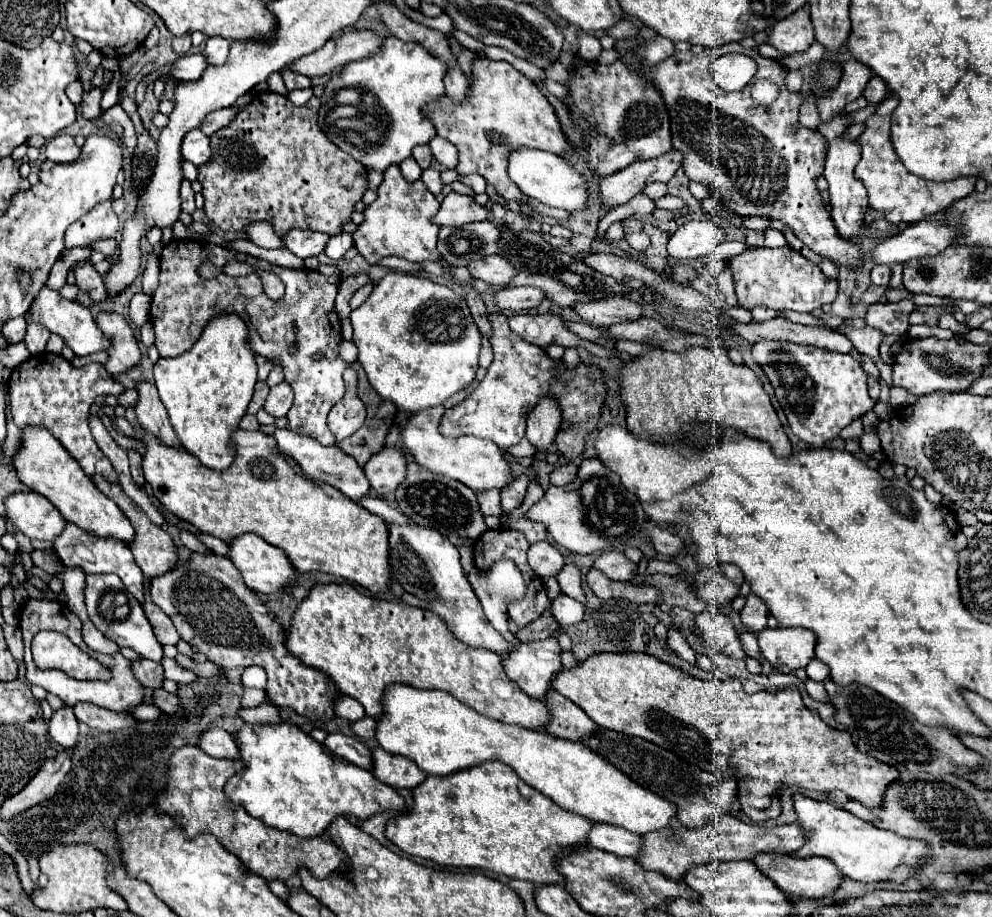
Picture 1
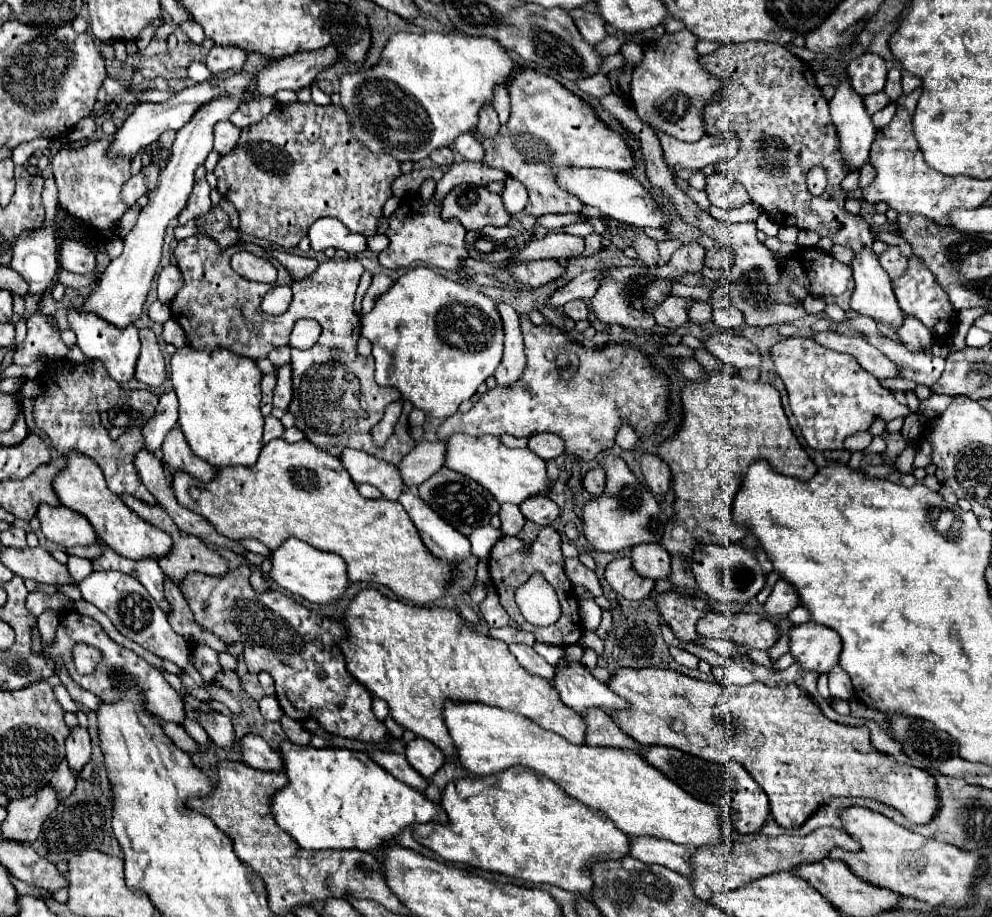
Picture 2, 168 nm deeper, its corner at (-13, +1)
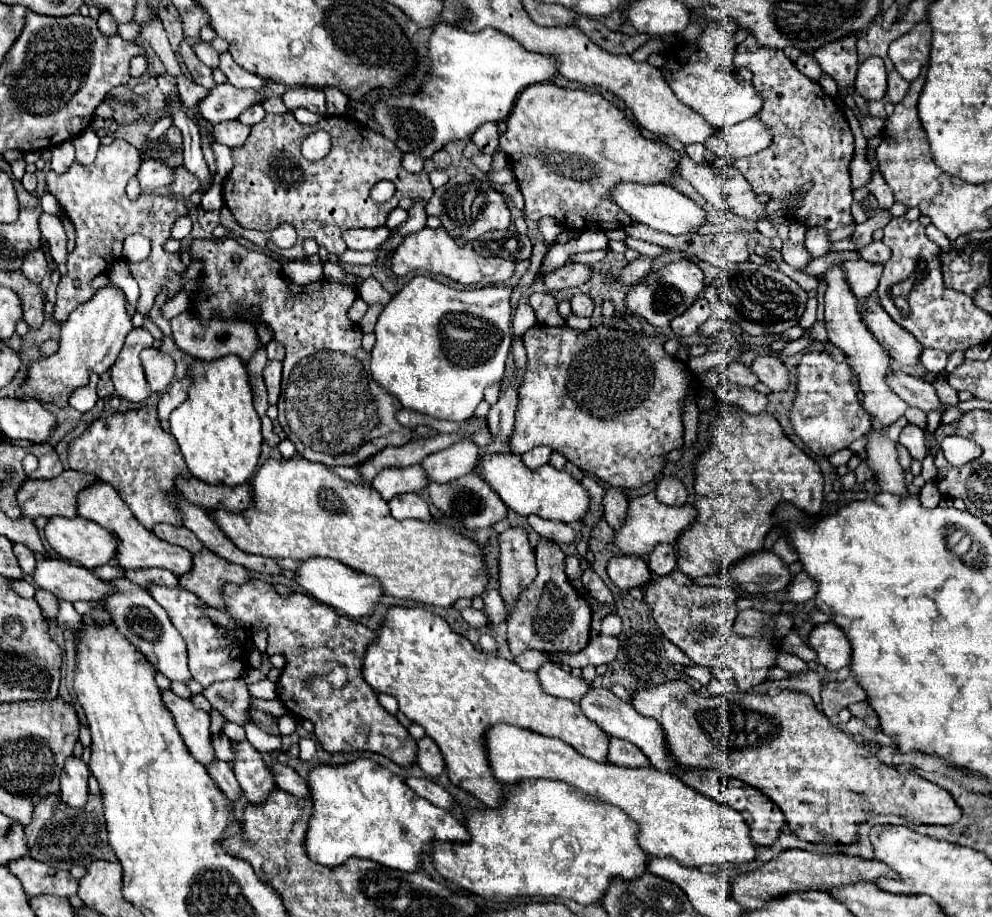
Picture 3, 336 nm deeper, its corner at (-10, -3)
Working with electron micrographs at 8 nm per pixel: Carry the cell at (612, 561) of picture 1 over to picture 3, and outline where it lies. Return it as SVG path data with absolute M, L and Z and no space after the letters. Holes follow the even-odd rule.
M660 544L648 556L648 568L652 574L666 576L676 568L676 550L674 544Z

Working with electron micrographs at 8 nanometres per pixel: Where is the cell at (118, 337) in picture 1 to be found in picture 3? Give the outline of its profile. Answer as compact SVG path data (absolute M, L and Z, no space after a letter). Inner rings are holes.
M146 348L140 352L144 374L152 392L164 392L174 376L174 360L156 348Z

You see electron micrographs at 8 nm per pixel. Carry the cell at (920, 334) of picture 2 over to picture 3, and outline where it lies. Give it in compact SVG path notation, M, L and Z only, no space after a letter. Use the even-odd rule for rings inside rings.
M924 348L922 356L920 356L920 364L932 374L942 374L944 366L946 366L946 360L948 360L948 356L944 352L930 350L930 348Z

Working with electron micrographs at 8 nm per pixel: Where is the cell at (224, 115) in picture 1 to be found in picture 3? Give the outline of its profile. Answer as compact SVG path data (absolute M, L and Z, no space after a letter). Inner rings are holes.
M256 104L256 106L248 108L248 112L244 112L244 116L240 116L240 122L246 124L246 126L254 126L254 124L258 124L264 116L266 116L266 112L264 112L262 104Z

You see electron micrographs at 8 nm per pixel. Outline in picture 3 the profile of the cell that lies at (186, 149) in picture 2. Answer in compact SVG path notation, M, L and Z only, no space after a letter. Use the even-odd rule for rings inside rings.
M116 284L100 288L88 302L80 304L66 322L62 322L58 352L48 358L40 358L30 366L28 382L22 388L20 398L30 396L56 402L58 406L66 406L68 394L74 388L88 384L88 370L94 370L96 374L110 370L132 328L132 316L126 310L126 296L122 288Z

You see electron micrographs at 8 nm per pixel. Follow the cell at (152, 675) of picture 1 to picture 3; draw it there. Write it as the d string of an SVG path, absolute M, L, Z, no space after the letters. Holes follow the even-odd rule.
M242 678L210 684L208 688L204 688L202 694L212 704L212 708L218 710L226 720L236 722L236 724L244 724L252 720L250 706L248 706L250 694Z

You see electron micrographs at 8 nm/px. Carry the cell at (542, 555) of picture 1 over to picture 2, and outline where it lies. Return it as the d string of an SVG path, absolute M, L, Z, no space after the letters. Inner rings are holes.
M567 558L565 560L565 574L567 578L575 584L575 586L583 586L587 588L593 596L601 596L603 588L599 584L599 578L593 570L589 570L587 566L583 566L579 562L579 558Z

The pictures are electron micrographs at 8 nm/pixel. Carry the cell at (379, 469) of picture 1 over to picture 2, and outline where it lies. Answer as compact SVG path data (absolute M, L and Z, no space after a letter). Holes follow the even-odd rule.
M419 442L401 462L399 470L407 486L419 486L445 466L445 442Z

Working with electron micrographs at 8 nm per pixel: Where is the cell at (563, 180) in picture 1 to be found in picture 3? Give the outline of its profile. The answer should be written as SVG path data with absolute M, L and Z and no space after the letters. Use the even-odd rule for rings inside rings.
M620 182L614 184L608 192L608 198L618 204L618 208L622 212L626 212L634 222L644 224L654 228L656 232L664 232L664 234L688 234L694 232L698 226L704 224L706 212L690 198L686 198L684 194L680 194L678 190L674 190L668 184L638 184L638 182Z

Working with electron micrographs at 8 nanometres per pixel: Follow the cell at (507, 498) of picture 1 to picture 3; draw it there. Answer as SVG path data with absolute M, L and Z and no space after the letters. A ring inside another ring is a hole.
M532 514L532 516L528 516L528 524L530 524L540 536L550 538L550 540L554 540L554 542L572 542L572 540L576 538L574 530L572 530L568 524L558 522L558 520L546 520L546 518L542 518L542 516Z

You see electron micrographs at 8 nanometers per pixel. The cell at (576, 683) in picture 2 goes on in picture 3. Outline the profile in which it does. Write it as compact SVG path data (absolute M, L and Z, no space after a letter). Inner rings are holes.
M590 686L588 692L580 698L578 706L580 706L582 714L588 720L592 720L596 726L600 726L606 734L618 736L618 738L624 738L624 740L630 740L632 744L636 744L648 756L648 760L652 762L652 766L658 766L660 770L666 770L666 772L674 772L678 768L678 764L674 762L674 758L668 756L668 752L664 750L664 732L662 732L660 724L654 718L638 714L632 708L632 704L616 698L610 690L602 688L602 686Z

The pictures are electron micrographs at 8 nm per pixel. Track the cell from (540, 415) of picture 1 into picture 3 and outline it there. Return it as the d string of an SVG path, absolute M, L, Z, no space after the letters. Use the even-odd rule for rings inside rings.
M536 446L536 448L528 450L526 454L522 454L522 462L528 468L540 468L540 466L548 464L550 454L552 454L552 448L548 448L548 446Z

